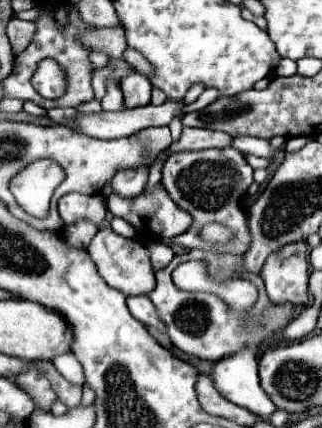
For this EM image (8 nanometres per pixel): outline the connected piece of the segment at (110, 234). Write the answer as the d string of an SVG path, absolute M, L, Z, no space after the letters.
M99 228L87 248L91 260L95 262L101 278L115 290L125 296L141 296L155 288L155 270L151 266L149 250L137 238L123 238L115 234L111 228Z

